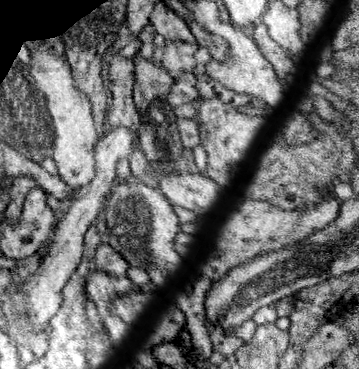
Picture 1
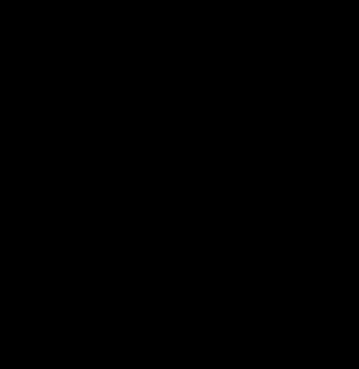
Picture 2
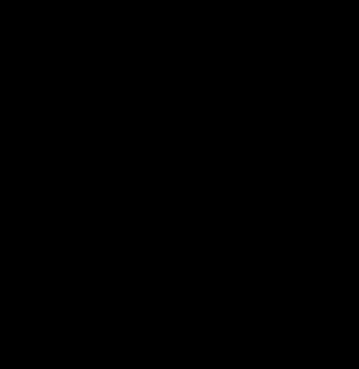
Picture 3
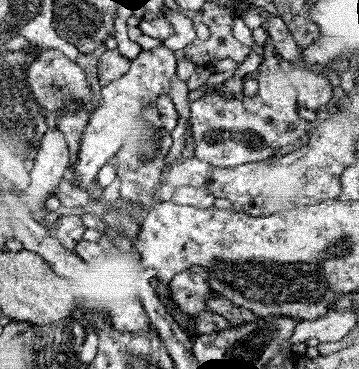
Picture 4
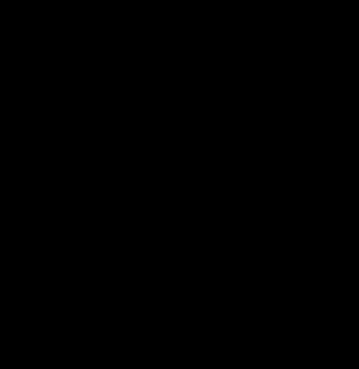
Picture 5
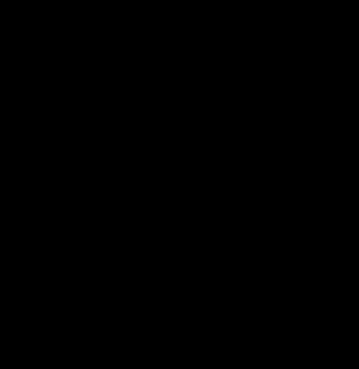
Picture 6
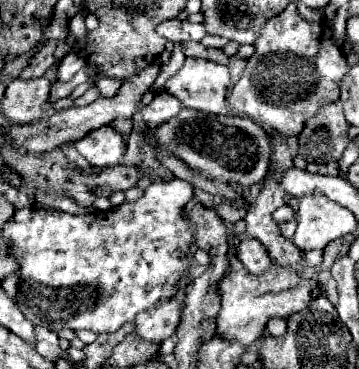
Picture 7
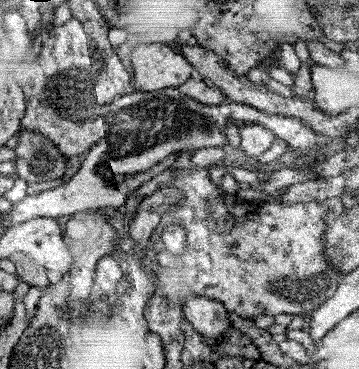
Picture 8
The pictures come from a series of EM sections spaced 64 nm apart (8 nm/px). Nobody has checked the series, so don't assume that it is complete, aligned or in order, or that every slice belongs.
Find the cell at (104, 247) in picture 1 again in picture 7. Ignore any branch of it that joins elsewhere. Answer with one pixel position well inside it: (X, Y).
(253, 256)

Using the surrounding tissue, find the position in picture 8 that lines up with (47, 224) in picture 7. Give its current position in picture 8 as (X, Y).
(307, 209)

